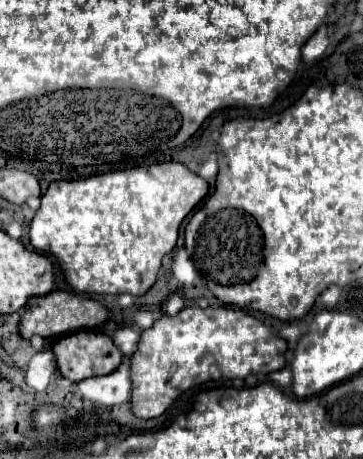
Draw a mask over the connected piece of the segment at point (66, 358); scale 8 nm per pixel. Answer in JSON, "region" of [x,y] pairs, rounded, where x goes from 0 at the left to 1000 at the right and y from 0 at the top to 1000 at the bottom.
{"region":[[[218,719],[207,728],[190,728],[146,749],[152,784],[157,797],[174,815],[174,824],[190,824],[196,832],[223,832],[251,819],[289,819],[300,810],[317,810],[333,793],[333,763],[317,754],[311,736],[289,723],[262,723],[262,719]]]}

